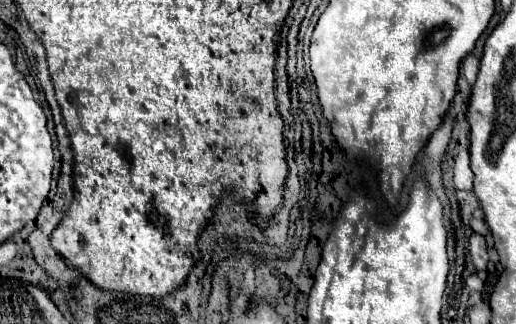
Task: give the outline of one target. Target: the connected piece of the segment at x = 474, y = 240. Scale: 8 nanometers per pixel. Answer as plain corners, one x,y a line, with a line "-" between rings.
471,233
469,237
469,255
471,261
475,265
477,271
485,271
487,269
487,247
485,247
485,239
479,233

